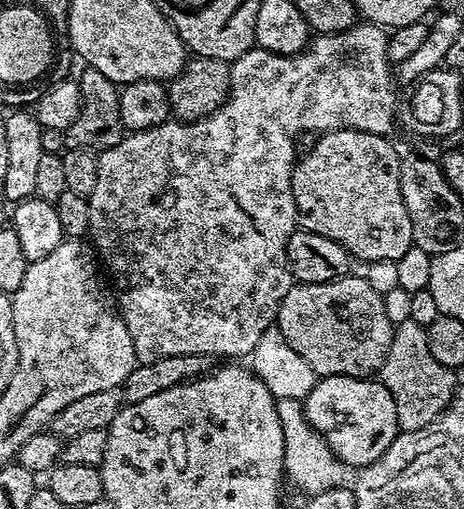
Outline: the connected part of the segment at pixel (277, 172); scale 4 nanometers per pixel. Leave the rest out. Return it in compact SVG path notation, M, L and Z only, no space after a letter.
M358 22L353 28L320 34L309 39L307 48L302 52L295 52L293 56L274 54L270 50L254 46L237 60L231 61L228 100L221 108L201 120L185 122L170 118L157 128L127 133L113 148L99 153L98 183L94 186L94 194L88 196L90 226L87 239L114 285L120 317L126 322L126 330L130 330L139 363L154 363L155 360L170 358L172 355L189 358L247 357L254 350L254 346L258 346L258 338L262 338L264 331L276 324L282 298L286 298L294 283L292 269L288 266L288 243L292 233L298 228L292 193L292 169L298 159L296 135L299 132L323 134L339 128L353 128L359 132L386 137L393 135L392 127L398 124L398 100L396 104L397 85L394 83L393 65L388 63L388 38L389 33L379 24Z

